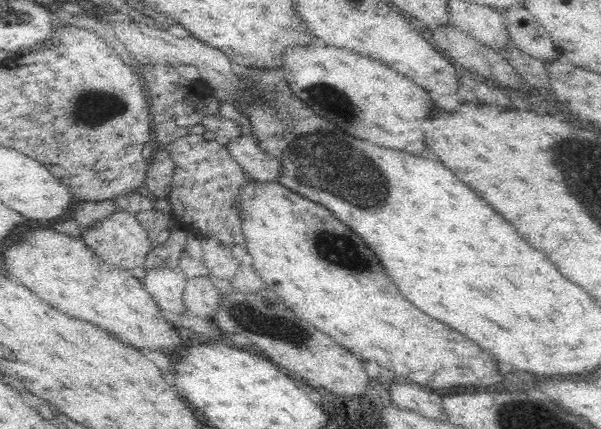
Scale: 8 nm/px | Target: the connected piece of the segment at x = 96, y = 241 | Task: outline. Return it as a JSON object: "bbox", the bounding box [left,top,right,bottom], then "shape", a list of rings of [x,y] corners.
{"bbox":[80,211,155,270],"shape":[[[116,211],[109,214],[105,219],[99,220],[90,228],[83,228],[80,238],[104,261],[121,269],[131,270],[143,268],[148,252],[155,247],[148,238],[148,231],[137,221],[135,213],[128,211]]]}

